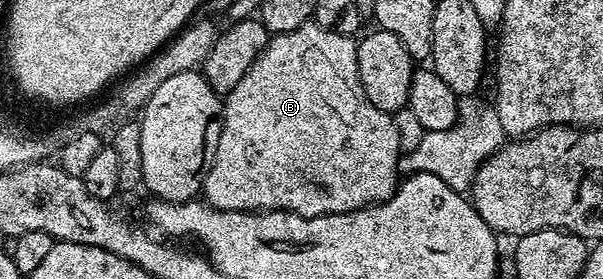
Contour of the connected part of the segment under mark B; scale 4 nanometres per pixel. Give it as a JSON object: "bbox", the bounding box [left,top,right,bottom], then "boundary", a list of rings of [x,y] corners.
{"bbox":[203,22,402,216],"boundary":[[[312,22],[299,26],[290,32],[278,32],[270,39],[265,49],[254,58],[254,62],[243,74],[238,84],[224,97],[221,110],[221,133],[219,146],[215,150],[215,162],[207,170],[203,199],[206,204],[224,212],[294,212],[300,216],[326,216],[354,212],[379,204],[389,199],[397,190],[399,165],[402,158],[399,146],[399,130],[390,113],[371,106],[361,85],[357,69],[357,40],[352,36],[331,34],[323,26]]]}

